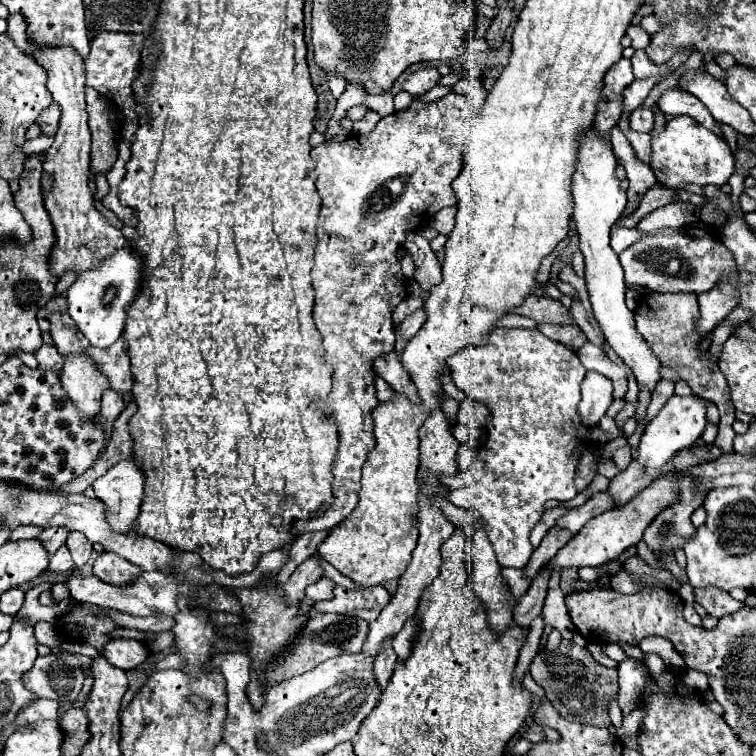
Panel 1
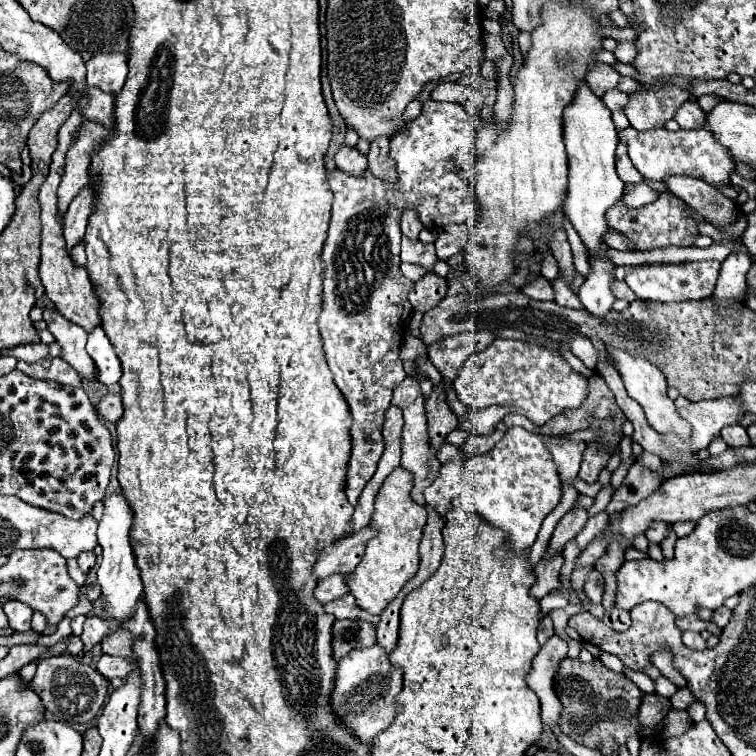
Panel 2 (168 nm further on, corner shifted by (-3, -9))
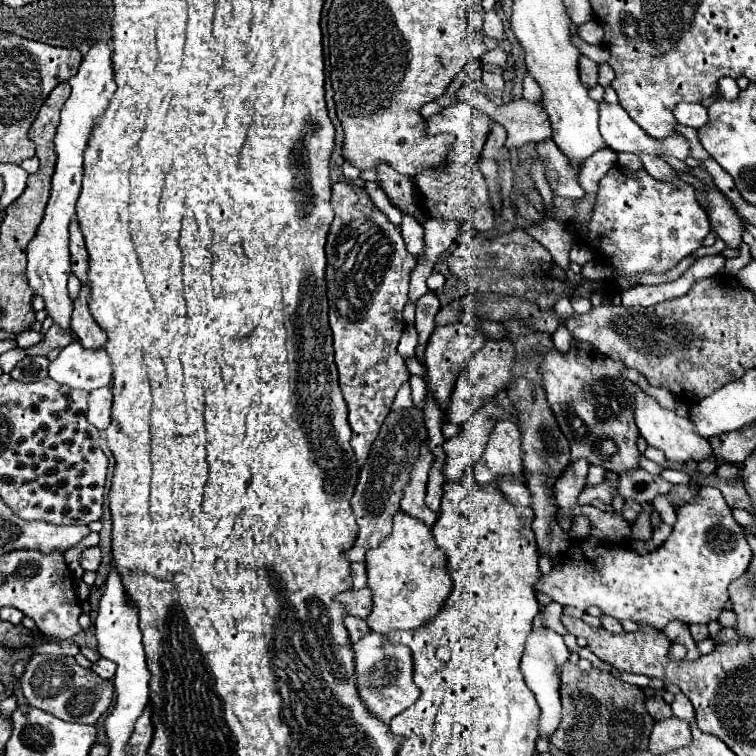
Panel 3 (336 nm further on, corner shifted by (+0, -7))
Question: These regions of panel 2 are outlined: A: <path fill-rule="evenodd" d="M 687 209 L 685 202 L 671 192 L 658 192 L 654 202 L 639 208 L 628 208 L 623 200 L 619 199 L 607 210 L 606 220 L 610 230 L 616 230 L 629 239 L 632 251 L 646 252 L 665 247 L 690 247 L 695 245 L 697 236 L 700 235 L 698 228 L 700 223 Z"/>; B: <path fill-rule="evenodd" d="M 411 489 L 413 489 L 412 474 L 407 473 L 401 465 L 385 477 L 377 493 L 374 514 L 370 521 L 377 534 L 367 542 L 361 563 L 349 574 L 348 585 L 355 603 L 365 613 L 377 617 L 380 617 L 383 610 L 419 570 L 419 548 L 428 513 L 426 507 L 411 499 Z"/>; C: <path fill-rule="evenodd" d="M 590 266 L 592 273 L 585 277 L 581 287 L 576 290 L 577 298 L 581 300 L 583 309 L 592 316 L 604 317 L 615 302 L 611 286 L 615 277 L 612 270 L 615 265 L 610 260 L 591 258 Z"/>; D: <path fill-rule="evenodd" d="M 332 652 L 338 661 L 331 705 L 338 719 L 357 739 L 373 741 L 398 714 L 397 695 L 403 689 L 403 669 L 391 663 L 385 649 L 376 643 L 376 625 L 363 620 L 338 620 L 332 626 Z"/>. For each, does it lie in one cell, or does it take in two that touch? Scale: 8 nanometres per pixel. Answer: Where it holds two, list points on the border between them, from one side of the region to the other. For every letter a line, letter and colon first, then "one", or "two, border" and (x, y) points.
A: one
B: one
C: one
D: two, border (376, 643), (367, 647), (351, 649), (337, 660)

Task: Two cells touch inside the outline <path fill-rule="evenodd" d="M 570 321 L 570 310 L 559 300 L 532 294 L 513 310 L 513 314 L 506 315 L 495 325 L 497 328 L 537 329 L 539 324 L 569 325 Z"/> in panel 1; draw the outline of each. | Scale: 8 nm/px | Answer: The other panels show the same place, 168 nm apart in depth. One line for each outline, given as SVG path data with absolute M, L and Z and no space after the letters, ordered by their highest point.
M530 295L513 313L535 319L539 324L569 325L570 310L566 309L559 300L548 296Z
M509 314L500 322L496 322L497 328L524 328L524 329L537 329L539 323L535 319L530 317L525 317L525 315L520 314Z

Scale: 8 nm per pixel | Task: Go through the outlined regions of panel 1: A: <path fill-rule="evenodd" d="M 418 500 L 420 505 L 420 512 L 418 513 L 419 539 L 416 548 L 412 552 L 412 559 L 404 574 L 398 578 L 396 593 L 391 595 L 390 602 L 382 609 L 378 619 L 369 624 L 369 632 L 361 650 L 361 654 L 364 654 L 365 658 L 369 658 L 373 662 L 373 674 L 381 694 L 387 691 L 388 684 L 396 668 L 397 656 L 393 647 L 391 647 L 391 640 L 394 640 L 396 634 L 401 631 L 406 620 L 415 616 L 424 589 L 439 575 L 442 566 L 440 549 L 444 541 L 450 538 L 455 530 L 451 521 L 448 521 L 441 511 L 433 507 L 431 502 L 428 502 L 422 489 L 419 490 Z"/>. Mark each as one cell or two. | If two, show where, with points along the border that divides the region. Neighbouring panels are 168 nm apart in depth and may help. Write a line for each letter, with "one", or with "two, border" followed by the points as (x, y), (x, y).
A: two, border (391, 639), (389, 638), (385, 642), (381, 653), (372, 661)

